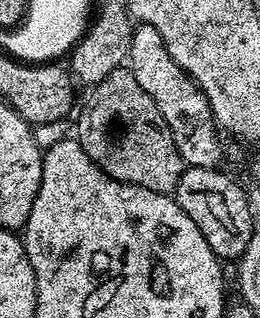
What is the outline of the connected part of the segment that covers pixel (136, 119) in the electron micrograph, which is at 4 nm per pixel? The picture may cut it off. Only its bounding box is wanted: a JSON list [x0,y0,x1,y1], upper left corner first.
[75,66,185,193]

